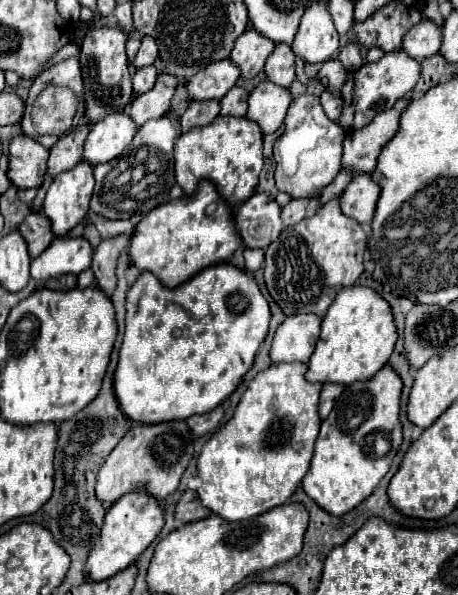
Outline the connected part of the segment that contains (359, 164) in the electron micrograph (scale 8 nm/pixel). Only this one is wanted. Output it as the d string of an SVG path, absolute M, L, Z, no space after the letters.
M398 100L392 110L378 114L362 130L354 130L344 140L342 168L352 174L372 174L376 168L376 158L384 144L396 134L402 110L410 100Z

